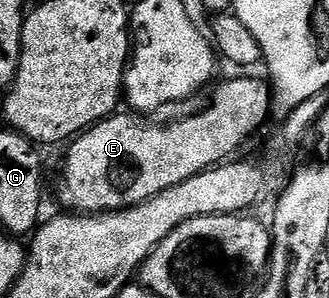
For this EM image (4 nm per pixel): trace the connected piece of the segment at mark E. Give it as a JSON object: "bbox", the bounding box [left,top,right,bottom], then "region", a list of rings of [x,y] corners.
{"bbox":[58,78,272,216],"region":[[[254,78],[220,82],[213,87],[210,110],[203,114],[157,126],[150,122],[154,120],[118,112],[77,135],[69,143],[70,151],[62,166],[62,187],[58,194],[66,205],[63,207],[90,216],[128,210],[237,155],[234,153],[265,124],[266,117],[271,117],[272,87],[269,81],[257,82]]]}

